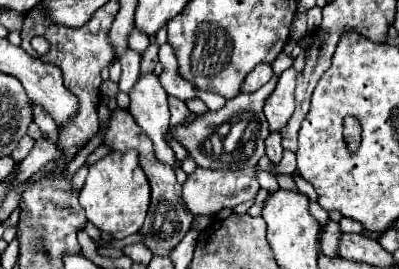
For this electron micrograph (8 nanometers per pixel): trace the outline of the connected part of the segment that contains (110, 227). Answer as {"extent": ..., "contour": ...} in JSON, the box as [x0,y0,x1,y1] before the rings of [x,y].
{"extent":[80,150,150,240],"contour":[[[128,150],[128,154],[110,152],[92,164],[88,178],[80,190],[80,204],[86,210],[86,218],[98,230],[112,234],[116,240],[136,234],[144,224],[150,206],[150,186],[144,170],[140,170],[136,150]]]}

